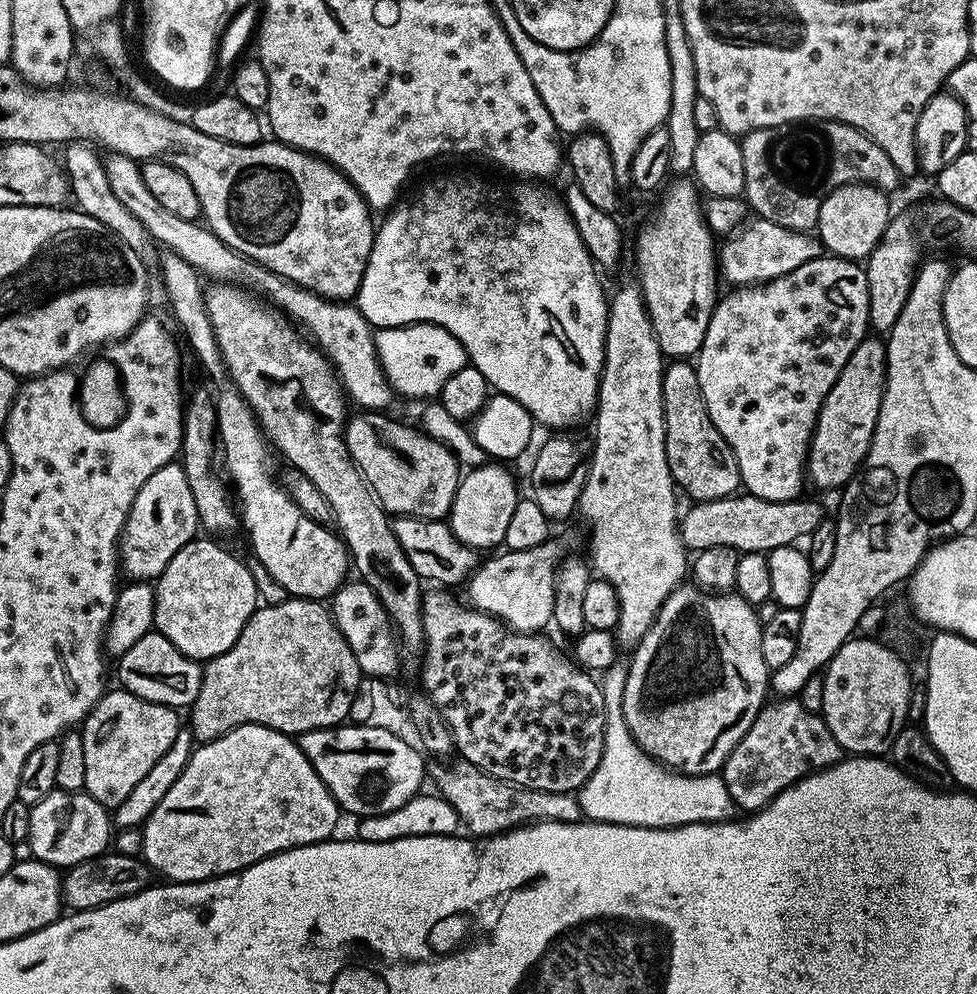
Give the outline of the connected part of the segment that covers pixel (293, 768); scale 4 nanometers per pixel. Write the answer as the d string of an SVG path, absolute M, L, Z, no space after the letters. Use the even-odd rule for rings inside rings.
M243 724L222 734L216 740L211 740L209 744L199 745L193 751L192 757L188 759L186 770L182 770L178 782L174 782L174 786L170 786L170 790L166 790L166 798L162 798L162 802L158 802L158 806L154 806L154 810L142 825L144 833L142 859L153 873L161 872L164 875L161 877L165 881L178 884L196 884L199 880L213 880L216 876L229 876L232 872L240 872L246 866L250 866L262 858L285 852L291 848L307 844L320 844L323 840L331 840L335 833L332 831L335 830L340 816L342 817L340 805L330 794L330 790L322 782L322 778L318 778L314 766L308 761L306 754L302 754L299 743L293 737L261 724Z

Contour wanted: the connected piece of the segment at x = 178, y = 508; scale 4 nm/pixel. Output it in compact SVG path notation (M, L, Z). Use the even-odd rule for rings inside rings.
M173 462L162 466L162 470L157 470L155 474L150 474L150 478L146 478L146 483L142 485L142 490L138 490L138 498L134 498L134 506L130 508L130 514L126 520L124 533L120 535L120 566L123 575L128 575L127 579L132 582L152 582L162 574L162 570L166 570L166 566L170 562L170 558L174 558L174 554L178 554L178 550L182 550L182 546L186 546L190 541L197 539L198 533L201 531L202 525L198 518L198 506L194 506L194 490L190 490L190 481L186 478L186 470L183 463Z

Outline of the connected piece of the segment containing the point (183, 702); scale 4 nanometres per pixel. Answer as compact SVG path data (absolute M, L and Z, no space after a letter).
M161 632L146 633L130 650L118 658L116 672L120 675L119 687L151 704L165 704L167 708L187 709L198 698L200 683L204 677L203 667L197 661L182 655L178 646Z

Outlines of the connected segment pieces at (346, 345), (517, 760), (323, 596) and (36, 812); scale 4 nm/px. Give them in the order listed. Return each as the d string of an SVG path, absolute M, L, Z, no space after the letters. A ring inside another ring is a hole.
M108 152L103 157L103 162L110 178L110 188L114 190L122 206L126 206L126 210L130 210L130 214L134 214L146 226L148 233L156 239L157 245L164 247L165 244L173 255L190 262L190 266L194 266L201 277L212 282L245 286L257 297L267 301L271 307L280 309L293 324L303 329L308 339L328 357L340 379L345 397L351 403L353 400L357 409L387 409L387 404L394 400L394 393L376 353L374 329L366 322L355 303L322 298L274 274L269 268L256 264L238 250L226 246L226 242L222 242L222 238L215 236L203 223L178 218L178 214L166 210L166 206L162 206L162 202L158 202L158 198L150 194L150 186L146 186L141 165L137 161L117 152Z
M432 590L436 592L425 591L422 596L422 603L424 606L424 647L422 649L422 661L424 665L420 668L420 684L425 693L430 694L430 699L433 706L440 711L440 716L444 720L444 725L450 730L452 735L452 742L455 751L459 753L465 760L469 760L474 766L478 766L486 774L490 774L494 778L499 780L505 780L508 784L515 784L518 788L529 788L530 790L542 790L543 792L570 792L575 793L579 788L585 784L590 778L590 774L594 774L594 770L598 770L598 762L602 758L602 746L604 745L604 699L602 698L602 690L600 689L599 683L594 679L585 669L581 668L579 664L573 662L571 659L568 660L547 640L547 635L544 634L529 634L526 632L513 632L511 630L506 631L503 624L499 620L495 620L492 616L487 616L485 612L480 612L478 609L469 606L467 603L461 602L456 604L456 600L451 596L451 591L448 590Z
M231 382L225 385L214 396L218 448L222 460L224 456L223 471L230 481L243 531L248 531L252 552L260 559L261 566L288 591L285 593L289 597L327 601L349 575L348 550L331 527L306 518L278 476L276 480L277 457L264 429L236 385Z
M56 788L30 807L28 839L33 857L57 870L67 870L109 851L114 840L114 820L88 792L67 792Z

